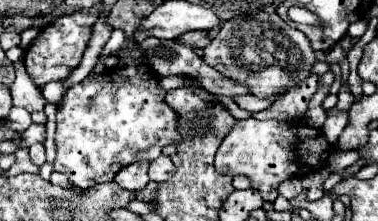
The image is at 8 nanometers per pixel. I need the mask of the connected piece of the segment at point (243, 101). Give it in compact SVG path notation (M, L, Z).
M274 94L274 96L268 96L268 98L260 98L260 96L236 96L234 98L234 102L240 106L240 108L244 108L244 110L248 110L248 112L260 112L260 110L266 110L266 108L270 108L270 104L274 102L274 98L276 98L278 94Z

